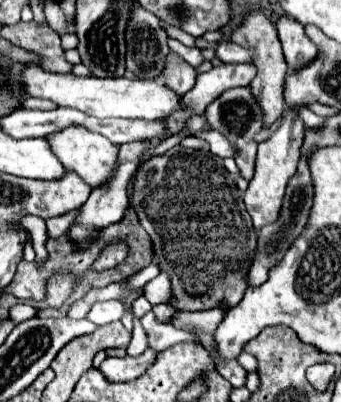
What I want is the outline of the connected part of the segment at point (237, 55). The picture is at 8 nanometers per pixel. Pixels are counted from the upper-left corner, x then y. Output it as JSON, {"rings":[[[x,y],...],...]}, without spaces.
{"rings":[[[221,40],[219,46],[217,46],[217,58],[225,64],[249,62],[249,54],[253,54],[253,50],[237,46],[235,42],[229,42],[229,40]]]}

